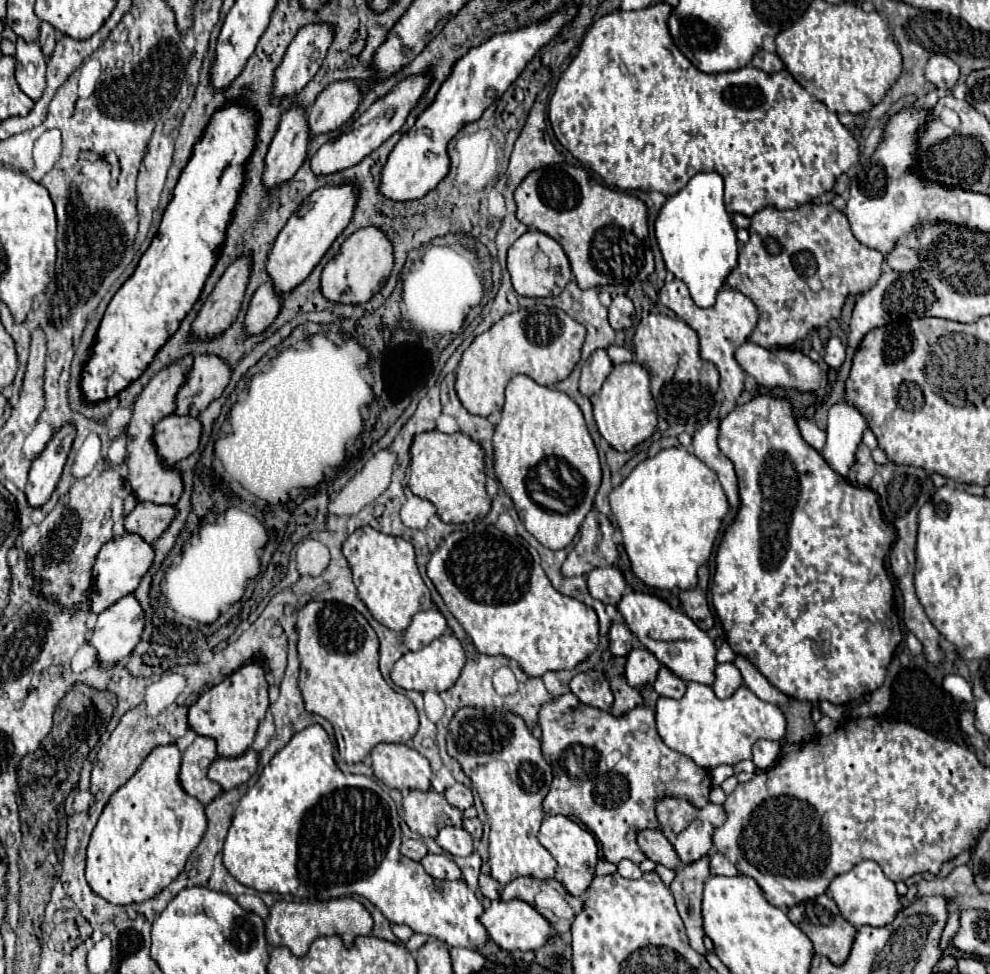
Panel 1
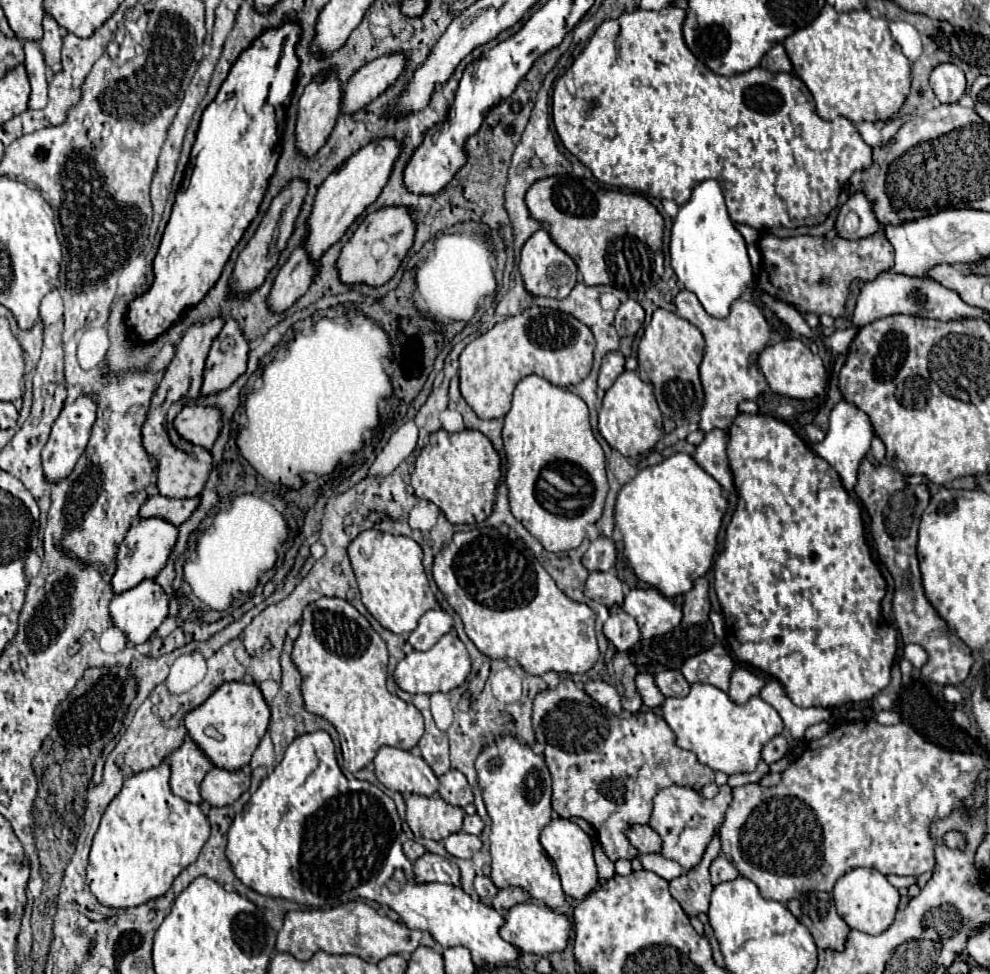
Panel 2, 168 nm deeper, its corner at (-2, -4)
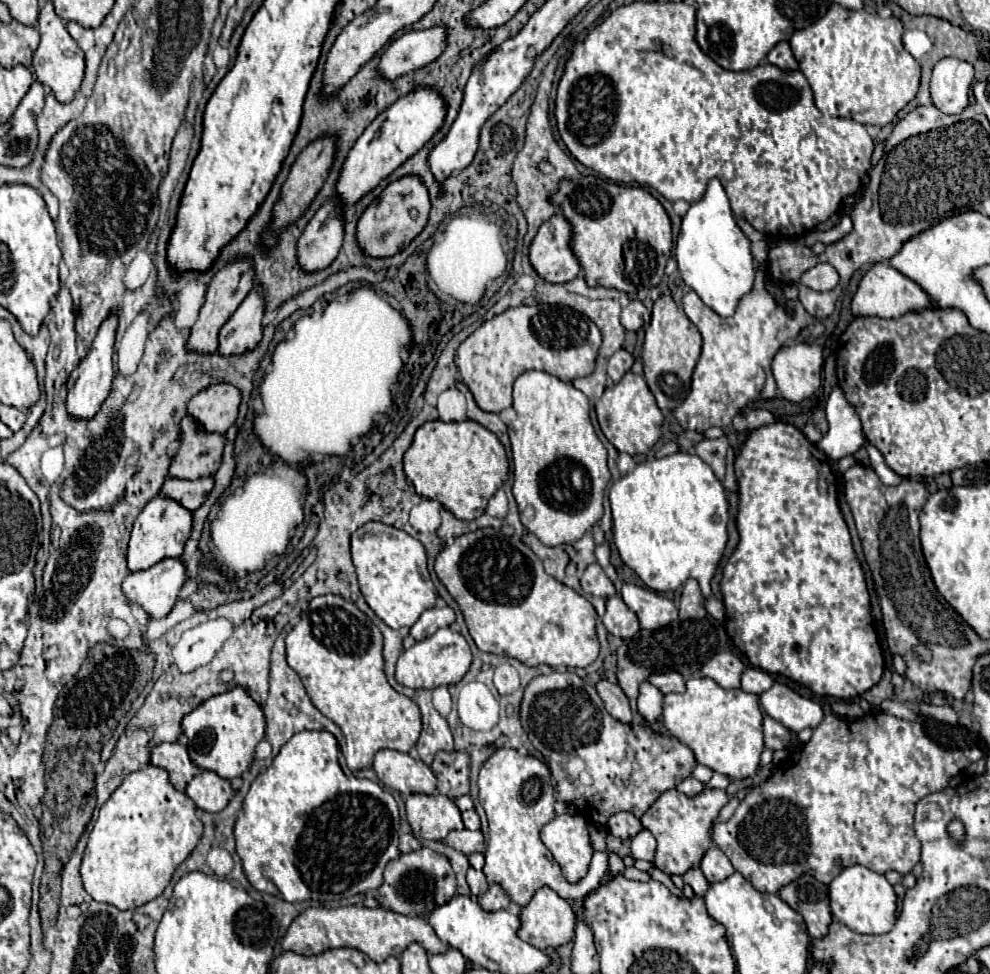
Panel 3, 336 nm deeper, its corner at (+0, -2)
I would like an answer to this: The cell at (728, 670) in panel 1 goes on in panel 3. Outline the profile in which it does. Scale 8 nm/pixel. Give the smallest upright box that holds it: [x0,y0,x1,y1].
[742,668,774,694]

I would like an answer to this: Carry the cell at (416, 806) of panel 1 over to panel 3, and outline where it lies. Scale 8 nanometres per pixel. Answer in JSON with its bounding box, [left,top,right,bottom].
[406,794,462,840]

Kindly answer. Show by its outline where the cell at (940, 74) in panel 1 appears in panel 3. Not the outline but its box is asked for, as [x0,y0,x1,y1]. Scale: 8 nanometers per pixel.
[930,58,974,114]

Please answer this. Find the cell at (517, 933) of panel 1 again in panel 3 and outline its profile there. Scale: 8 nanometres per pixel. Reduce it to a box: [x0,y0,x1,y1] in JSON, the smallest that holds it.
[518,886,576,950]

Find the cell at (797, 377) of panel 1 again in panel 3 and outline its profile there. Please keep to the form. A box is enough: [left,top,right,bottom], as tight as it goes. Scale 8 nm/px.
[772,344,823,402]

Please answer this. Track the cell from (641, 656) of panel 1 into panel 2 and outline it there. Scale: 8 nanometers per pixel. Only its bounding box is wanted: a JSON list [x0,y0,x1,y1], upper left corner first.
[636,672,664,708]

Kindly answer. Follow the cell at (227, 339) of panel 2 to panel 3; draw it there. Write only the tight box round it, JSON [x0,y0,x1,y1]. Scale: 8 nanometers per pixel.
[218,284,264,354]

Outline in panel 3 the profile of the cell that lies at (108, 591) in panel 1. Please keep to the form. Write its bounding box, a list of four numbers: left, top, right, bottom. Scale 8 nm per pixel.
[128,494,192,572]

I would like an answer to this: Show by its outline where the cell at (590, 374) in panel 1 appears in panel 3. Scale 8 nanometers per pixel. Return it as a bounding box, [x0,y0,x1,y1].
[608,348,634,382]

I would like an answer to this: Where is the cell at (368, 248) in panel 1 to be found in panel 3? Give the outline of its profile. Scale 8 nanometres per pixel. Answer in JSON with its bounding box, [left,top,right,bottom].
[358,174,430,258]

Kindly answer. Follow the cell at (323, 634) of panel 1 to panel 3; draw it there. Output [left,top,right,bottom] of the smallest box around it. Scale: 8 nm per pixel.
[286,594,422,772]

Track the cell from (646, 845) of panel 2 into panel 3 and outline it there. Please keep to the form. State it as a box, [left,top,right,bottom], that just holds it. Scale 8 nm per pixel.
[606,812,642,840]

